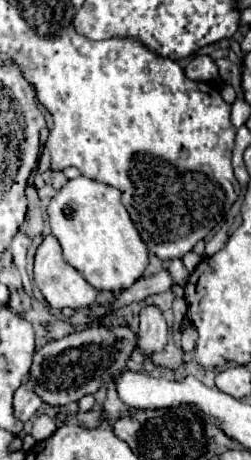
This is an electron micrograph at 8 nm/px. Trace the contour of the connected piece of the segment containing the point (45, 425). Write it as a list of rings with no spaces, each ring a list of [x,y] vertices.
[[[43,413],[43,415],[39,415],[39,417],[35,419],[35,423],[33,423],[33,429],[31,429],[31,435],[33,435],[37,441],[43,441],[43,439],[51,437],[51,435],[55,433],[55,429],[57,429],[57,423],[55,423],[55,419]]]

